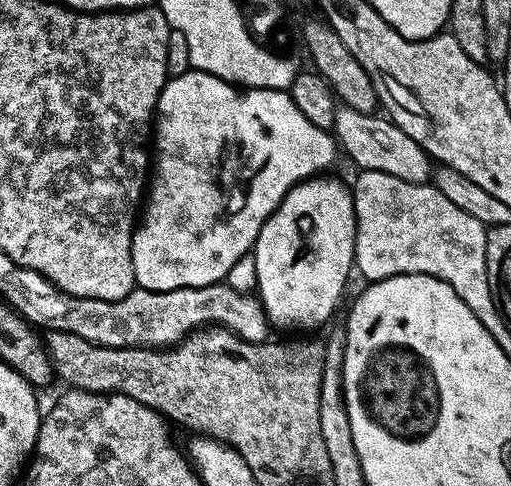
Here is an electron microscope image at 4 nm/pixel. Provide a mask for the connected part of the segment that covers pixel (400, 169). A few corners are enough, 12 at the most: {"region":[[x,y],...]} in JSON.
{"region":[[389,118],[338,123],[363,172],[425,184],[428,156]]}

